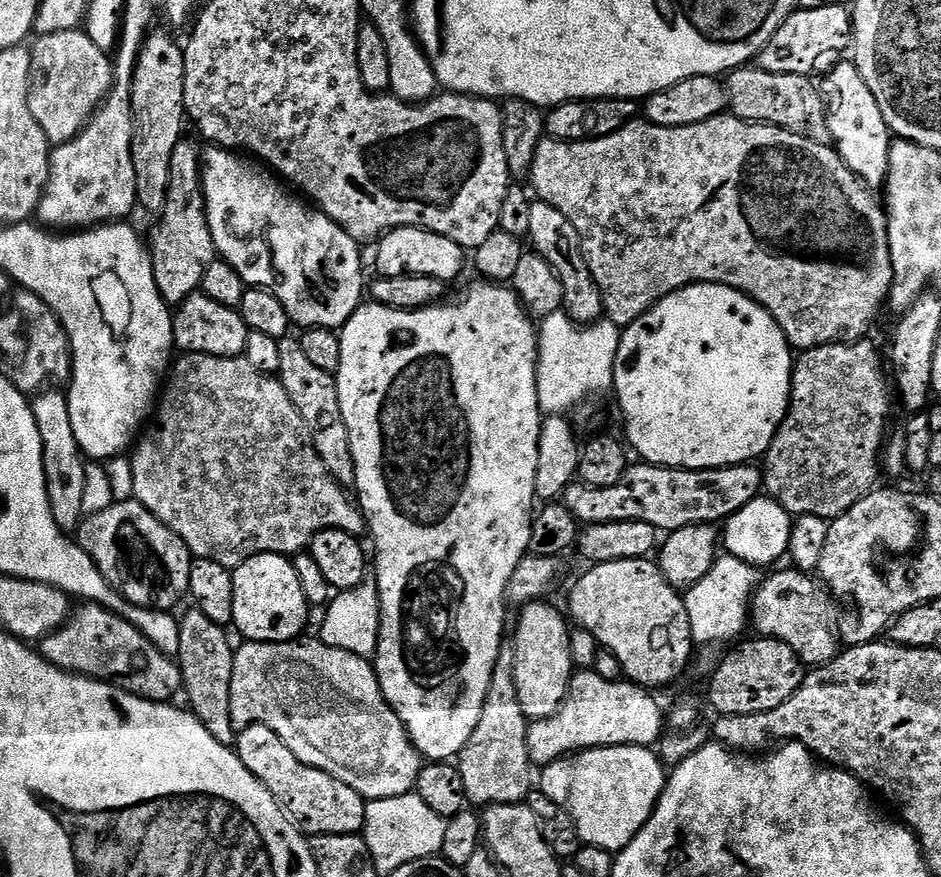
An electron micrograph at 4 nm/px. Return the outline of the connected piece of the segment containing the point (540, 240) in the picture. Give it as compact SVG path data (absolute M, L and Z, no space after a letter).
M537 199L530 210L530 230L527 239L532 240L531 247L547 258L556 268L562 278L564 286L563 311L577 321L584 324L594 324L605 315L604 300L600 296L600 288L594 282L592 271L588 269L588 263L584 252L580 248L580 235L574 230L574 222L566 218L566 214L554 206Z

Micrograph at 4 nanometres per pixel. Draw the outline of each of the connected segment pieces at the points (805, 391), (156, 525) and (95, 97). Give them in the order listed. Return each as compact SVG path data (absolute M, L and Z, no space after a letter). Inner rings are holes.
M857 338L851 342L833 342L823 344L817 348L807 349L804 356L795 361L792 374L792 403L788 409L788 417L776 431L772 445L768 447L766 461L768 468L763 469L764 488L771 499L778 501L782 507L791 512L793 517L817 516L826 521L833 521L836 517L846 514L850 506L854 506L863 496L877 487L876 475L882 472L882 449L886 444L884 431L888 428L888 384L884 381L884 364L880 361L880 352L868 341L868 338Z
M133 498L117 500L97 512L83 525L83 547L88 549L92 560L100 568L100 573L108 579L108 583L117 589L125 600L139 604L142 608L153 610L172 610L183 596L189 595L190 570L194 563L192 551L188 549L182 537L166 527L145 504Z
M84 30L55 32L40 36L37 41L30 48L32 69L28 101L49 145L65 144L82 131L93 112L112 91L114 64L109 53L96 46Z

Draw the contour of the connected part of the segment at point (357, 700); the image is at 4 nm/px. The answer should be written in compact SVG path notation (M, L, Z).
M297 638L295 640L278 641L245 641L238 646L234 655L234 666L231 686L231 723L238 728L248 727L252 724L264 724L274 729L283 738L290 750L294 750L299 761L306 765L314 766L316 769L329 773L332 777L352 787L364 797L365 801L381 800L382 798L394 798L405 796L407 792L416 787L416 780L420 777L422 767L422 755L413 743L412 737L405 728L399 714L393 710L384 692L380 689L380 679L376 676L375 667L365 657L347 652L341 648L331 648L319 638Z

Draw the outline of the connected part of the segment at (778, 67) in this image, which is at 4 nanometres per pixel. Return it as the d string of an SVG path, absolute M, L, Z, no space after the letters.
M830 2L821 8L805 8L793 11L788 20L764 45L764 51L756 57L754 64L763 72L774 74L798 74L809 78L815 72L827 74L845 59L844 51L849 51L854 40L854 16L842 5Z

